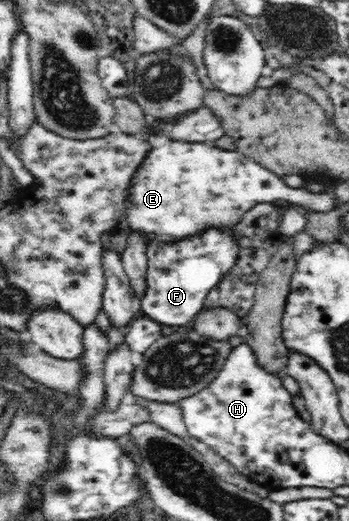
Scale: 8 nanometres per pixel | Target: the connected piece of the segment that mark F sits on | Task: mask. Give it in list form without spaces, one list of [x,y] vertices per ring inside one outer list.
[[[208,227],[172,242],[157,244],[155,240],[150,241],[146,245],[147,291],[140,301],[141,310],[166,329],[191,325],[196,315],[203,311],[207,295],[237,263],[239,244],[233,231],[234,228]]]

